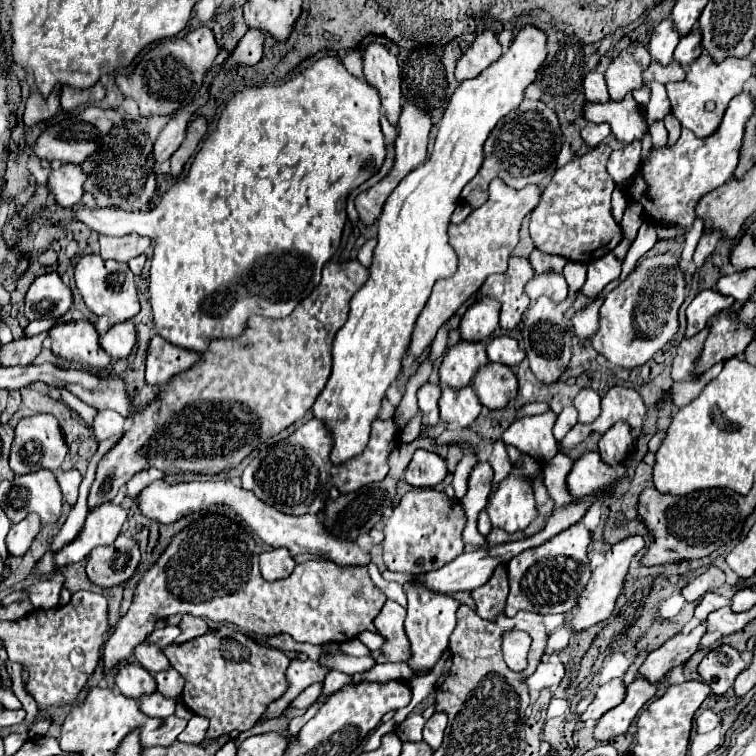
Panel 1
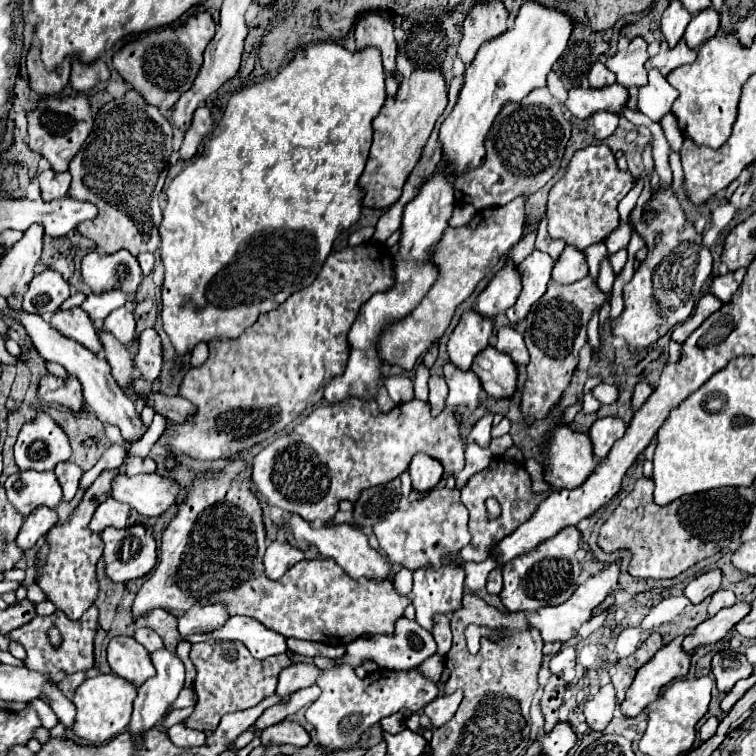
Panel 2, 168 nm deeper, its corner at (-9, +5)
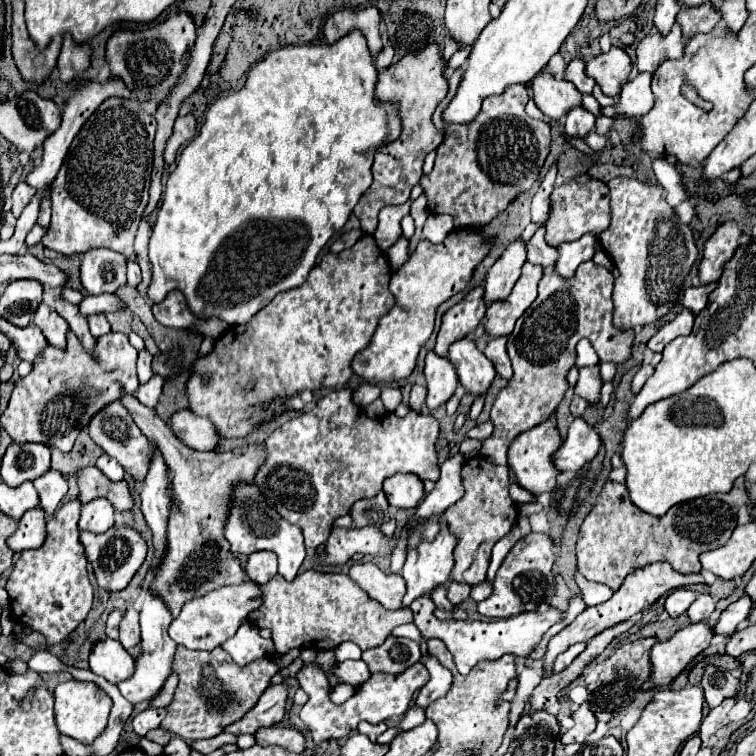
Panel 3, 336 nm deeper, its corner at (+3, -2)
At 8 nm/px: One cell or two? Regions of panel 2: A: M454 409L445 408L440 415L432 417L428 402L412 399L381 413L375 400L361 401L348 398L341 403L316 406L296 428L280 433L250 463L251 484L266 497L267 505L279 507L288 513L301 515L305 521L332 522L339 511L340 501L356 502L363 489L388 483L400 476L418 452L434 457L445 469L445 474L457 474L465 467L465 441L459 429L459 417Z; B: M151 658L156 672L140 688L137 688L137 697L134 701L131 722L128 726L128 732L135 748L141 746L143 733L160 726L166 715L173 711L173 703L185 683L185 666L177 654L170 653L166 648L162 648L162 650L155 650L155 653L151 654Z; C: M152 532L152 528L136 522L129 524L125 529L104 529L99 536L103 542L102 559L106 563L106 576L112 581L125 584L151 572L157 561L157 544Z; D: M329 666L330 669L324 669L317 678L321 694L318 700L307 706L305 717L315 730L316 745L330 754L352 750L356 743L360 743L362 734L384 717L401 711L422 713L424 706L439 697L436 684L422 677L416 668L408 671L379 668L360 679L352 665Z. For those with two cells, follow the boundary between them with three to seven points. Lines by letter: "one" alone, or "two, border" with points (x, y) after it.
A: one
B: one
C: one
D: one

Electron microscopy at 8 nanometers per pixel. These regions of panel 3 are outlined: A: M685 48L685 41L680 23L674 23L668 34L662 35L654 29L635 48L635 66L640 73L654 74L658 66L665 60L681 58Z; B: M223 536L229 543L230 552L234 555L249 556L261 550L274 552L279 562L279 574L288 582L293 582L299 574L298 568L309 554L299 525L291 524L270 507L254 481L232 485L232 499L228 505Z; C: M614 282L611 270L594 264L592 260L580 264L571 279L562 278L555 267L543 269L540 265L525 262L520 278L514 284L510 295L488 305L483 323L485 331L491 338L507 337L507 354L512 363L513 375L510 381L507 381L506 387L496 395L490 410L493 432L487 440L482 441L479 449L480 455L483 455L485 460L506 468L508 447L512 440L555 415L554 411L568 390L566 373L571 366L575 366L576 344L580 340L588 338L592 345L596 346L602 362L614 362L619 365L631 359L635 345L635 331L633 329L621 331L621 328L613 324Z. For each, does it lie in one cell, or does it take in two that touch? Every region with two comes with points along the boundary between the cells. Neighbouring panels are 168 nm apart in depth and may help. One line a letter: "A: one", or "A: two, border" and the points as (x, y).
A: one
B: one
C: two, border (543, 269), (541, 278), (538, 281), (535, 298), (515, 320), (512, 330), (507, 336)

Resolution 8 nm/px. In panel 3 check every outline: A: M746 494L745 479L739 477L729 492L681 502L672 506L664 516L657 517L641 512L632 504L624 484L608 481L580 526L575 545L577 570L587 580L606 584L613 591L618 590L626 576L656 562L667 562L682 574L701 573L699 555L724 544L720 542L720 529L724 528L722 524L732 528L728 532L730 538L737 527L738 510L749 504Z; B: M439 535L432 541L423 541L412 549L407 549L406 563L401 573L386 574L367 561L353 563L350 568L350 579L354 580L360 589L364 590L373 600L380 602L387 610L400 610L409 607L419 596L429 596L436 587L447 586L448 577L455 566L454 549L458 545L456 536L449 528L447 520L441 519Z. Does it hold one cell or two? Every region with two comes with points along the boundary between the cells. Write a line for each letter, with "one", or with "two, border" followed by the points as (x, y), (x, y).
A: one
B: two, border (400, 573), (406, 586), (402, 599), (403, 606)

